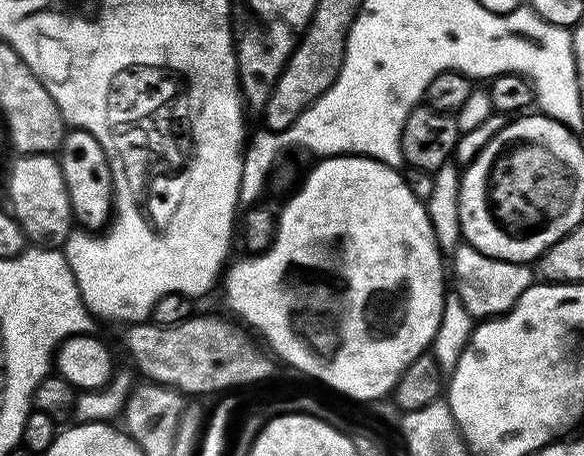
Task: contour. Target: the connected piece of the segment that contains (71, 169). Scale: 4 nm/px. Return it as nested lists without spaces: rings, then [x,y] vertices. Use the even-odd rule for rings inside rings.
[[[72,129],[64,136],[58,152],[60,167],[64,172],[65,189],[72,207],[72,219],[81,228],[96,233],[109,222],[113,214],[112,205],[112,170],[108,164],[108,152],[98,145],[98,141],[89,131]]]

